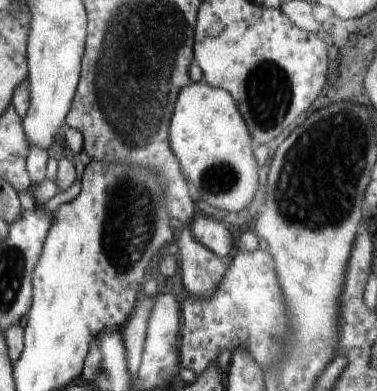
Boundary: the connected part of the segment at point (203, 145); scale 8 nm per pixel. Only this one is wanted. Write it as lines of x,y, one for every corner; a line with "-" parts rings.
204,80
198,81
197,83
191,82
188,86
181,88
178,98
176,99
176,104
173,108
171,121
169,122
169,143
174,156
178,159
185,180
194,184
194,188
200,192
201,198
204,202
208,202
210,206
214,206
214,208
220,208
222,210
238,212
239,210
246,208
246,206
252,202
254,196
256,196
256,192
258,192
258,166
256,166
256,159
254,158
253,150
255,147
253,138
248,130
245,120
242,118
242,115
238,110
236,101
224,89
214,88

